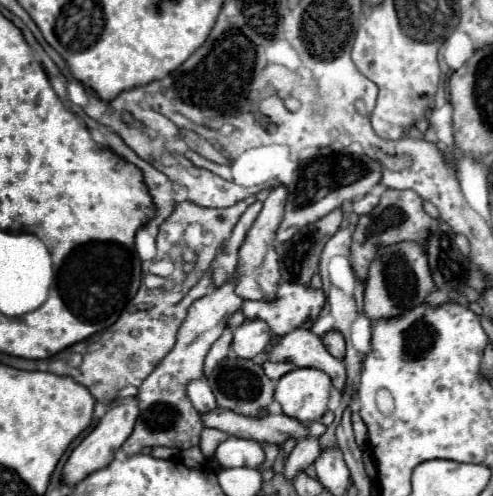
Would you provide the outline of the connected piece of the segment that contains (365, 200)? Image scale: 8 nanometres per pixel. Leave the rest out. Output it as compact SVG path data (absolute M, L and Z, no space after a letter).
M371 191L371 193L367 193L367 195L363 195L363 197L357 197L355 201L353 201L353 213L357 213L357 215L367 215L367 213L371 213L373 211L373 207L379 203L379 191Z

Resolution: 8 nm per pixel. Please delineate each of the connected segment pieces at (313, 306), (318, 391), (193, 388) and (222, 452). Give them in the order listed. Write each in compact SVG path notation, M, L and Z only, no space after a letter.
M281 279L279 289L273 299L261 299L261 301L245 301L243 303L243 313L247 319L263 319L271 327L275 335L289 333L291 329L303 327L307 321L313 325L325 305L325 293L321 289L313 289L311 285L299 285L293 281Z
M313 367L293 369L277 381L275 401L297 421L317 421L327 411L331 379Z
M199 377L199 379L195 379L195 381L189 381L189 385L187 385L187 397L191 399L193 407L195 407L199 413L217 409L215 395L211 393L211 387L209 387L209 383L207 383L205 377Z
M229 435L223 443L219 443L215 451L215 459L221 467L259 467L265 459L261 445L255 439L243 439Z

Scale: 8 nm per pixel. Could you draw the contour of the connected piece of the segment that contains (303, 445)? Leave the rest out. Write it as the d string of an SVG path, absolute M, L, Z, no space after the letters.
M305 437L301 439L295 449L291 451L287 463L285 463L285 477L293 479L299 471L303 471L309 463L313 463L321 455L319 439L317 437Z

